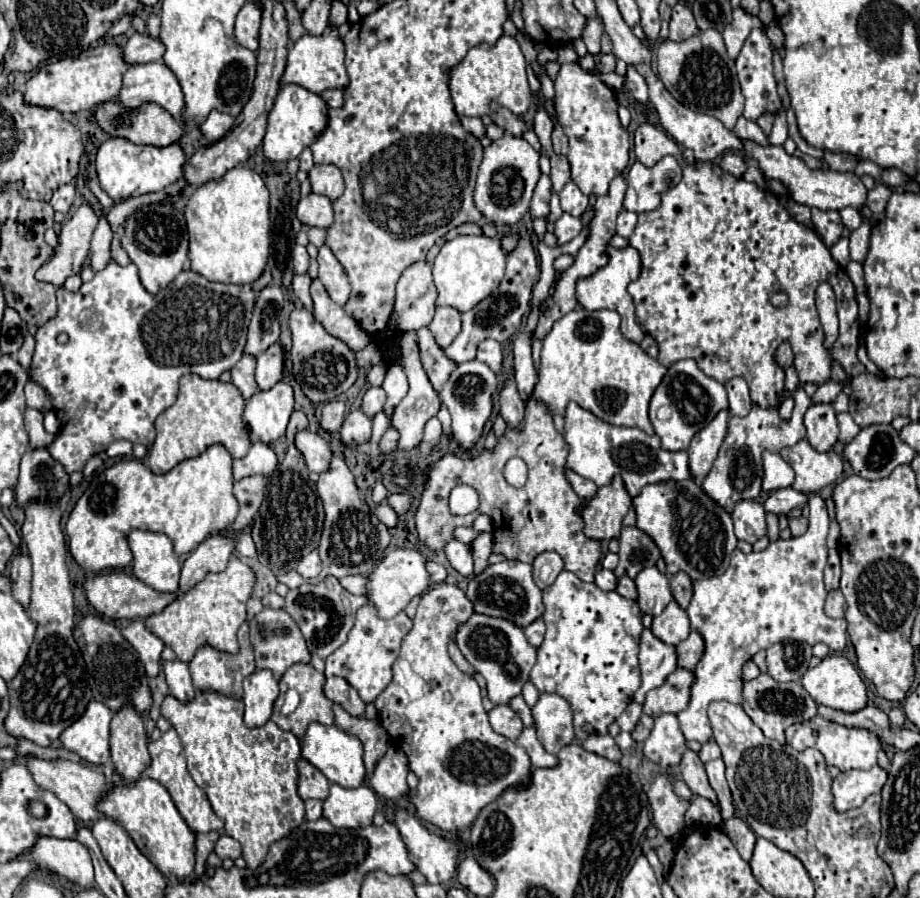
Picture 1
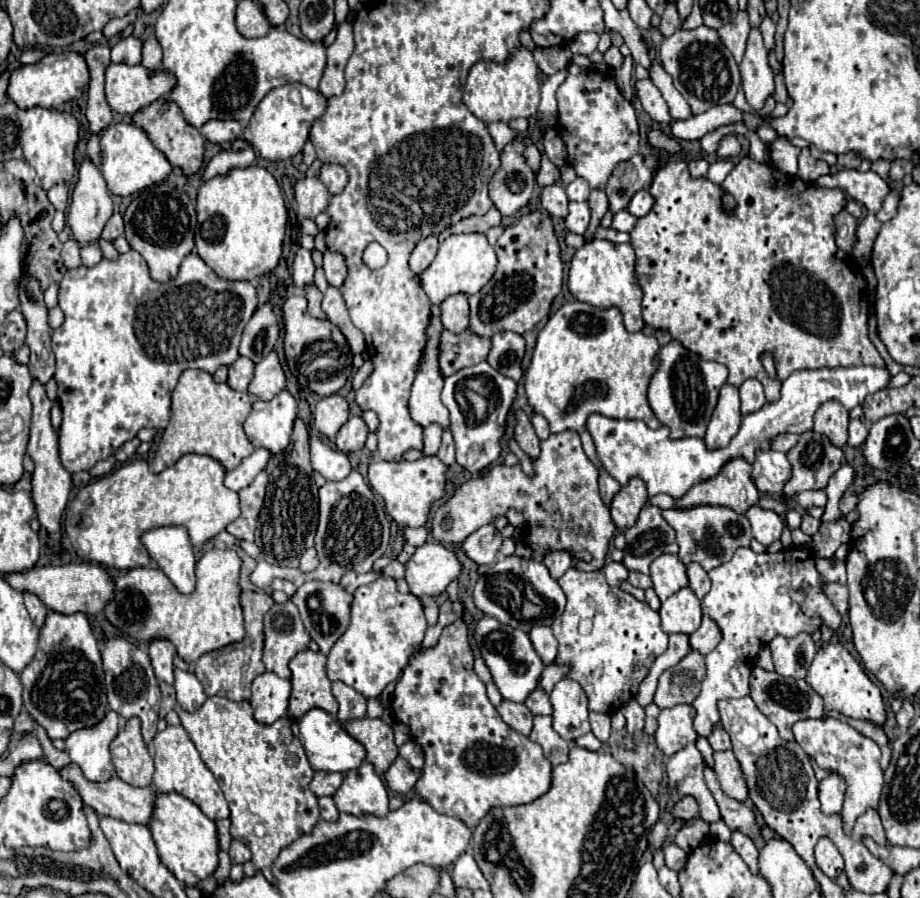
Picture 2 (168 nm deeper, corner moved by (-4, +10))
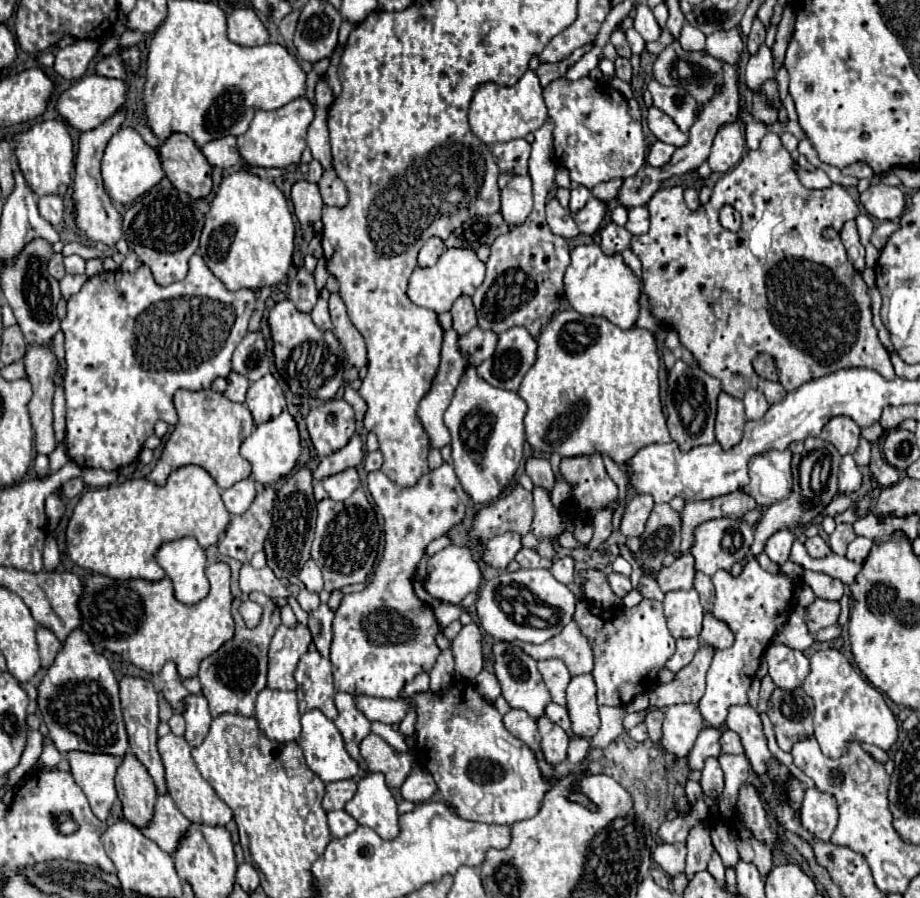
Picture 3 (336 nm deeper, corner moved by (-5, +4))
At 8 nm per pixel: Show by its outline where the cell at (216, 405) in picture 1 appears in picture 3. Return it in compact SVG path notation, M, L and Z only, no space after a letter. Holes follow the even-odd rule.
M179 389L175 393L175 409L179 421L169 435L155 469L149 473L149 479L155 485L163 485L169 473L183 465L203 467L221 489L227 489L251 475L251 463L239 455L243 439L247 439L247 435L251 435L255 429L253 415L245 403L233 403L223 393L217 393L213 389Z

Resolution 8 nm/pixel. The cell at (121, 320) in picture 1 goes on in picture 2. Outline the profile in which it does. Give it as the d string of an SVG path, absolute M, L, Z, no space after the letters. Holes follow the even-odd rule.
M130 249L128 253L120 255L118 261L110 261L110 259L102 259L96 267L78 267L78 269L68 269L66 275L60 281L60 297L58 297L58 305L64 311L64 323L54 331L52 335L52 349L56 355L56 373L54 379L58 381L58 401L62 407L62 427L60 427L60 459L62 465L70 471L88 471L94 463L108 459L110 455L116 453L116 449L120 449L126 441L134 439L136 433L144 427L156 427L156 429L164 429L170 423L170 397L172 397L172 389L178 383L178 377L182 375L182 371L186 369L202 369L206 373L214 373L218 367L222 365L232 365L238 359L238 343L240 343L240 335L242 329L246 327L246 323L250 321L252 313L256 311L256 287L248 281L226 281L222 277L218 277L202 259L198 253L190 253L184 257L182 265L180 265L180 273L170 279L168 283L158 283L150 277L148 273L148 265L144 261L144 257Z

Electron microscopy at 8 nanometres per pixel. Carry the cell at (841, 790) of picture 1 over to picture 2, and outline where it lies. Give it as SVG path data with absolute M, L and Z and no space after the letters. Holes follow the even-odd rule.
M828 775L818 783L818 801L820 801L820 811L826 815L840 813L842 801L846 795L846 783L838 775Z

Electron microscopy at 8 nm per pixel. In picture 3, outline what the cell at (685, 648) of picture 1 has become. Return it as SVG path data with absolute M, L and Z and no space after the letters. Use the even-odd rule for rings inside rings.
M705 615L703 631L699 633L699 643L701 645L711 645L715 651L719 651L719 649L731 647L733 635L731 635L731 629L723 621L719 621L711 615Z

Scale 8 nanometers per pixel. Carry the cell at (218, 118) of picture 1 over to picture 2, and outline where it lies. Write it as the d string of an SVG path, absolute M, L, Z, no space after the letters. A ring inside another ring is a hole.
M208 121L200 133L214 145L230 145L232 141L240 139L242 125L238 121Z

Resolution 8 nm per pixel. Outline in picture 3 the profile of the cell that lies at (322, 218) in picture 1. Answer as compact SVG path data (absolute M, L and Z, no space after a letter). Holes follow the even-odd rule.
M297 181L291 189L291 201L293 201L293 211L299 219L301 225L305 223L315 223L321 219L321 193L317 183L311 181Z

